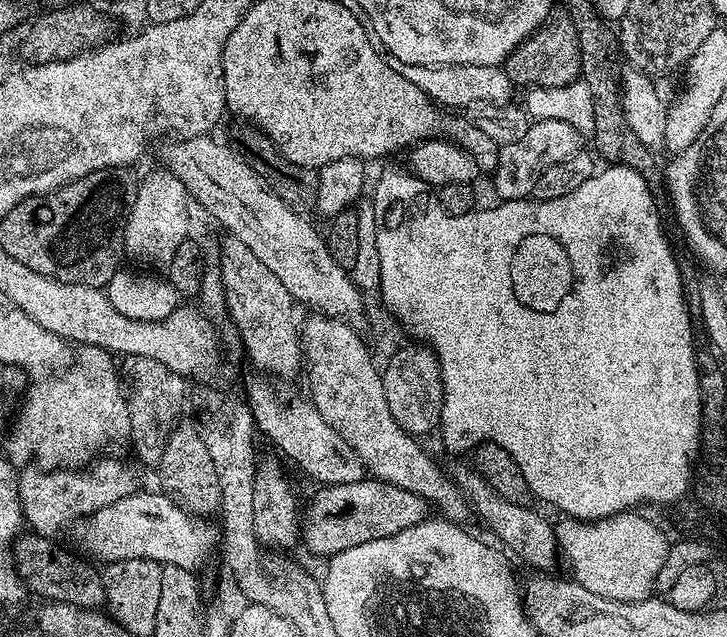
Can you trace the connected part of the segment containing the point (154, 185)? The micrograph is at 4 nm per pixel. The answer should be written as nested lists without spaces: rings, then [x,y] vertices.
[[[159,170],[152,172],[145,180],[139,181],[134,206],[128,213],[124,227],[123,244],[125,253],[152,264],[167,265],[175,250],[189,237],[188,204],[190,197],[186,186],[172,172]]]

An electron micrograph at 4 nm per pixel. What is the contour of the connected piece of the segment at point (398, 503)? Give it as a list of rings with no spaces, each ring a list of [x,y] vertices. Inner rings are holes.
[[[365,478],[358,482],[330,484],[319,491],[309,502],[308,509],[302,512],[302,544],[323,558],[350,550],[350,546],[358,546],[362,542],[398,534],[398,530],[406,530],[430,516],[428,501],[382,480]]]

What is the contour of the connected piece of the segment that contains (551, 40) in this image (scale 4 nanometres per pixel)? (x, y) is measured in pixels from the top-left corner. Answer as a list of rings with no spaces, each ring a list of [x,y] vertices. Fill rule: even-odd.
[[[564,10],[552,11],[542,22],[542,26],[533,30],[508,55],[502,67],[512,85],[521,90],[568,86],[570,82],[581,79],[578,32],[569,13]]]

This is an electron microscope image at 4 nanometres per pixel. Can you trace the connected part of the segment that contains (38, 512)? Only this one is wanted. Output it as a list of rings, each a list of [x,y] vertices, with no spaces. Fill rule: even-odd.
[[[98,460],[87,469],[88,476],[84,470],[25,467],[19,473],[17,482],[23,523],[40,536],[56,538],[63,528],[70,527],[72,523],[75,525],[102,510],[102,506],[110,506],[110,502],[118,502],[118,498],[126,498],[131,492],[137,491],[136,472],[130,465],[120,460]]]

